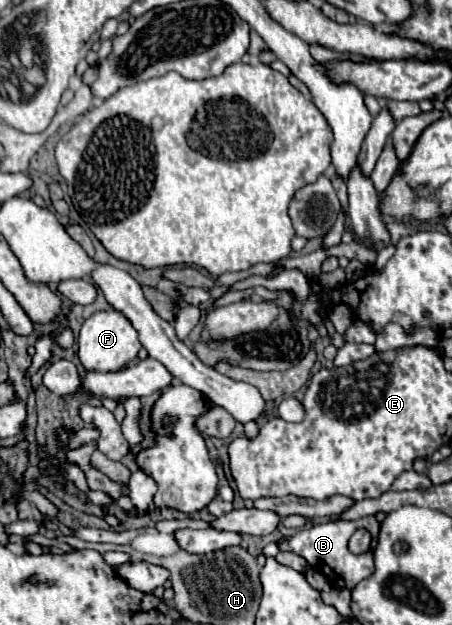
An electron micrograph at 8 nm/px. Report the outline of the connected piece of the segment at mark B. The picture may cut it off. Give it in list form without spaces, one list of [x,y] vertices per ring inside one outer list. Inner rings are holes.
[[[362,517],[362,519],[356,519],[356,521],[344,521],[344,519],[338,519],[338,521],[330,521],[330,523],[322,523],[322,525],[312,525],[310,529],[302,529],[298,531],[296,535],[292,537],[286,537],[282,541],[278,541],[280,549],[282,551],[292,551],[292,553],[298,553],[300,557],[304,557],[312,569],[318,569],[322,571],[324,575],[330,577],[330,581],[336,585],[336,587],[346,587],[346,589],[352,589],[356,583],[360,583],[362,579],[370,577],[374,573],[374,561],[372,561],[372,551],[368,553],[362,553],[362,555],[354,555],[350,553],[348,549],[348,539],[350,535],[360,529],[360,527],[368,527],[370,533],[378,533],[380,525],[374,517]]]

